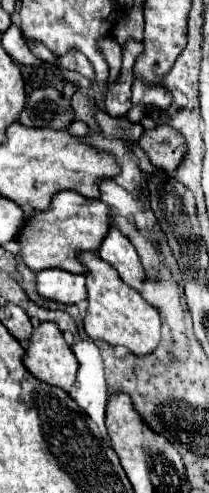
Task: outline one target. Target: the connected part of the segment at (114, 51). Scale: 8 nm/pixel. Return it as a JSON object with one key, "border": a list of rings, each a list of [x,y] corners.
{"border":[[[108,36],[100,42],[100,50],[102,54],[106,56],[106,62],[109,66],[109,78],[107,80],[107,86],[110,86],[116,78],[120,75],[120,62],[122,62],[122,48],[118,46],[118,42]]]}

